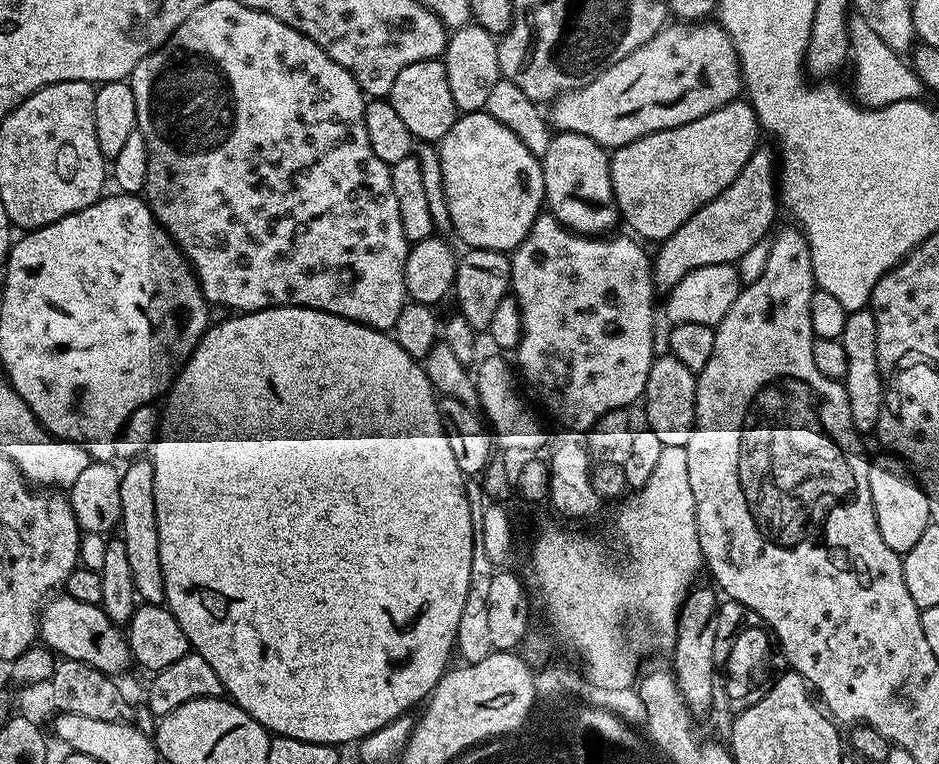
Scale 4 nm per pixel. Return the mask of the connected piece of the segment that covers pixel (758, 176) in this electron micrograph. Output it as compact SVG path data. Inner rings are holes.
M757 147L746 166L742 166L738 178L734 178L734 182L730 182L722 194L708 200L706 206L682 222L682 226L678 226L670 238L659 241L657 248L660 249L656 256L654 252L651 261L652 282L661 293L671 292L678 282L682 282L682 278L686 278L686 274L690 274L690 270L698 270L702 266L736 264L742 254L750 250L750 246L758 246L773 231L776 208L778 212L778 160L773 149L768 148Z

